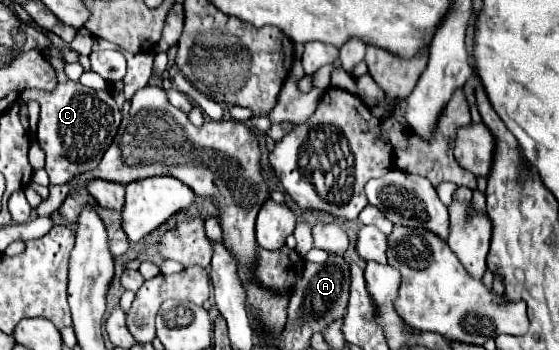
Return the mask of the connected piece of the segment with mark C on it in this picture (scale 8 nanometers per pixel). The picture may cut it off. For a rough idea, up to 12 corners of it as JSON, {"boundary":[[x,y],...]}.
{"boundary":[[64,75],[40,103],[38,141],[50,185],[98,167],[120,113],[108,91]]}

